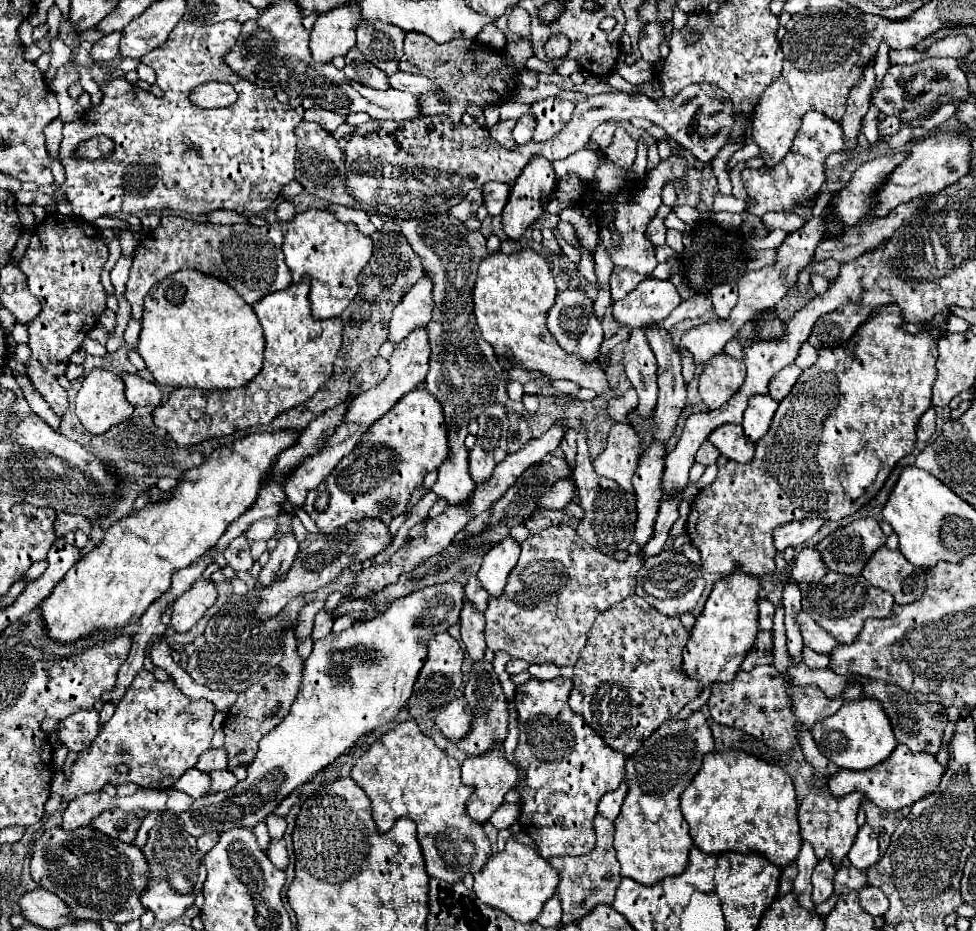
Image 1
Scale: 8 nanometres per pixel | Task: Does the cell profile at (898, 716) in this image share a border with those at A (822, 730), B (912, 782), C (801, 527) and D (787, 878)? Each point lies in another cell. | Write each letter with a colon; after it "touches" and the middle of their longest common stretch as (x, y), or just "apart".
A: touches (886, 715)
B: touches (913, 751)
C: apart
D: apart

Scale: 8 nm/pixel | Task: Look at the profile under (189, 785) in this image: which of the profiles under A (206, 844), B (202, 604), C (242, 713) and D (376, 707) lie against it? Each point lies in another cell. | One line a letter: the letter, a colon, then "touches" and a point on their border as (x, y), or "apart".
A: apart
B: apart
C: apart
D: touches (202, 796)

